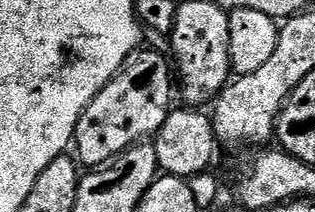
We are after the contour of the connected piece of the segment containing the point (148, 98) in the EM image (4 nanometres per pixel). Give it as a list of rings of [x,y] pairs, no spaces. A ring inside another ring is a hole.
[[[146,48],[135,50],[113,80],[109,80],[109,84],[105,84],[105,88],[101,88],[99,95],[85,108],[75,125],[73,139],[73,154],[80,167],[98,168],[130,146],[154,139],[173,109],[173,66],[168,55],[164,54]]]

